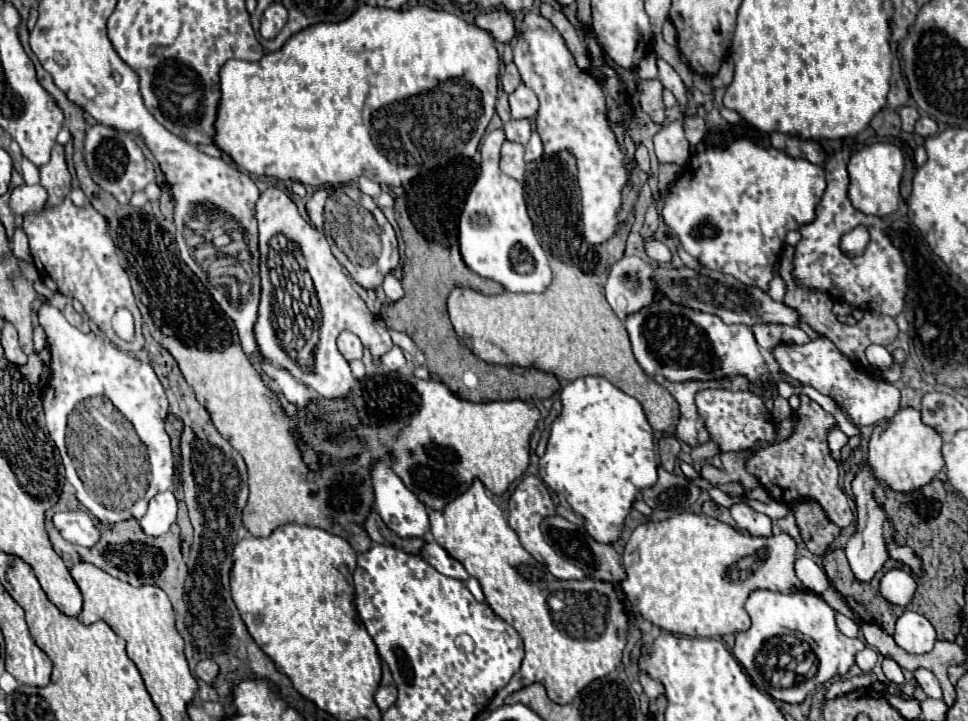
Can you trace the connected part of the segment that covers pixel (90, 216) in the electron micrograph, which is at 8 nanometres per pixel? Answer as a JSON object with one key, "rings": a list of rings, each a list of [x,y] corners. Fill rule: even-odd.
{"rings":[[[64,198],[58,206],[24,216],[24,232],[30,242],[30,252],[42,282],[52,290],[68,298],[76,298],[84,304],[90,320],[120,348],[126,352],[138,352],[144,348],[142,314],[136,306],[128,272],[120,266],[116,244],[110,236],[108,218],[102,216],[92,204],[76,206],[70,198]],[[118,308],[132,312],[136,320],[136,338],[132,342],[120,340],[112,330],[112,316]]]}

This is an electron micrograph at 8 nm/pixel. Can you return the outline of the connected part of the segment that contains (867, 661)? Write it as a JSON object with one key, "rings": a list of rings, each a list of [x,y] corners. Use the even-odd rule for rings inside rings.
{"rings":[[[864,650],[864,652],[860,652],[858,656],[856,656],[856,664],[862,668],[862,672],[870,672],[872,668],[874,668],[874,664],[876,664],[876,652],[874,650]]]}

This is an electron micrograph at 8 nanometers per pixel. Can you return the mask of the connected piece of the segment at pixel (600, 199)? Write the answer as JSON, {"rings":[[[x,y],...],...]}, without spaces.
{"rings":[[[528,12],[524,16],[524,22],[522,22],[522,28],[518,34],[518,42],[514,46],[514,64],[520,70],[522,82],[528,88],[532,88],[538,96],[540,108],[538,108],[536,126],[538,126],[540,138],[544,142],[544,152],[554,154],[554,152],[560,152],[566,148],[566,150],[572,150],[578,160],[578,184],[582,190],[582,222],[584,222],[586,242],[590,242],[590,244],[606,242],[616,232],[616,226],[618,226],[616,214],[620,208],[620,190],[628,180],[628,170],[626,170],[626,162],[624,162],[626,156],[618,148],[618,142],[616,142],[610,122],[608,122],[602,88],[588,72],[584,72],[576,66],[572,54],[568,54],[564,38],[560,38],[560,34],[552,26],[552,22],[548,22],[544,16],[534,14],[534,12]]]}

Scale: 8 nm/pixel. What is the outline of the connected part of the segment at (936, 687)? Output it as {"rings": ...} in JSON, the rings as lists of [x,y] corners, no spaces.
{"rings":[[[918,668],[914,670],[914,678],[918,682],[918,686],[930,696],[930,698],[942,698],[942,690],[940,690],[940,684],[936,680],[936,676],[926,670],[926,668]]]}

